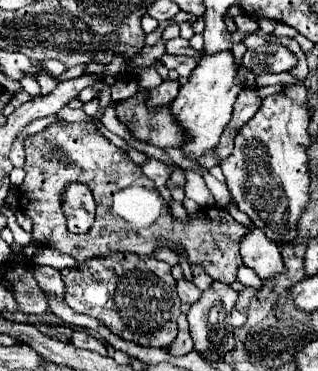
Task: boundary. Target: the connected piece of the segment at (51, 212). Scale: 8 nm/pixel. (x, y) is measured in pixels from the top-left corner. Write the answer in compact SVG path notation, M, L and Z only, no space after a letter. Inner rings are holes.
M54 122L44 132L28 136L24 150L26 178L18 188L20 210L32 218L32 238L42 246L66 252L78 262L84 262L86 258L106 256L110 252L154 254L158 246L164 244L166 248L184 254L190 264L200 264L212 280L228 286L238 280L236 272L244 264L238 250L246 228L238 224L228 210L216 206L190 214L188 224L178 222L166 200L158 194L154 182L94 124ZM70 182L88 186L96 200L96 222L84 236L72 234L66 228L62 200Z

